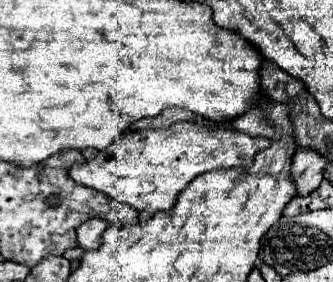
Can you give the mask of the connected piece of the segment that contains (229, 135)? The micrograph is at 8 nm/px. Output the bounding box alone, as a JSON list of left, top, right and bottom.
[71,122,271,214]

